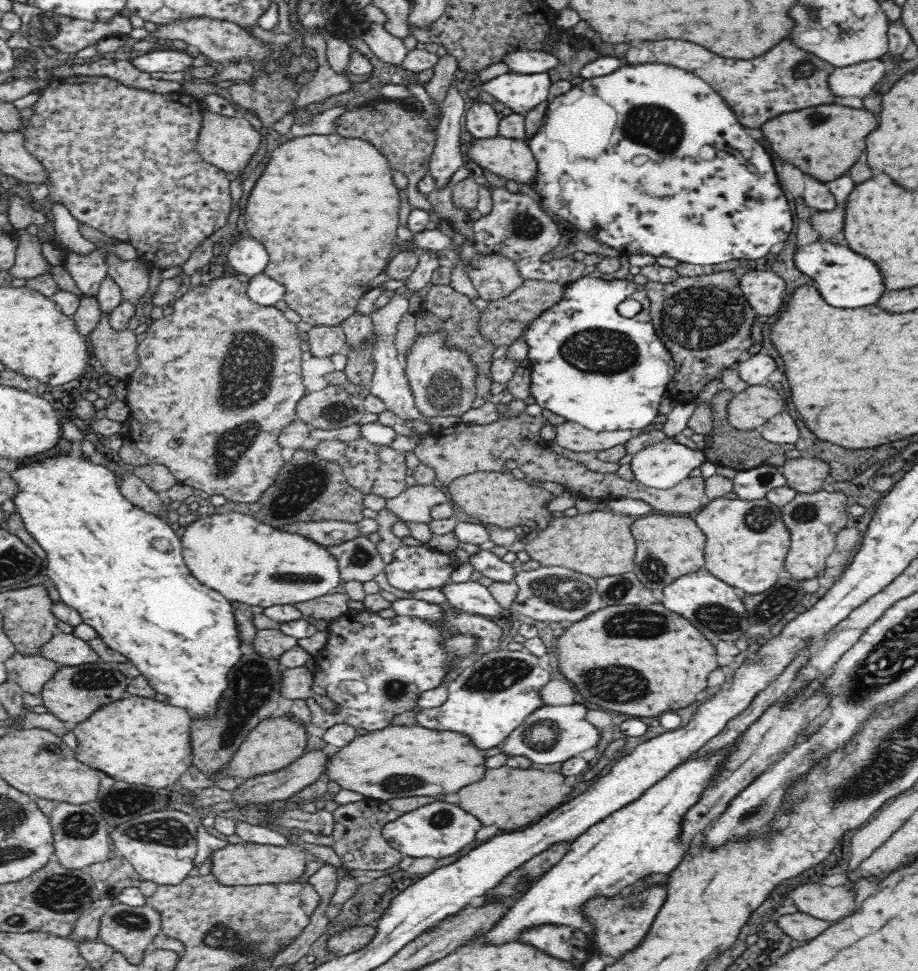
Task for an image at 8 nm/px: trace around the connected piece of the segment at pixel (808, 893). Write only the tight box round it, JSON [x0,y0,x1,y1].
[790,884,856,920]

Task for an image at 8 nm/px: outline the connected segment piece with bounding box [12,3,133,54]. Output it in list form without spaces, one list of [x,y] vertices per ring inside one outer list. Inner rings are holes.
[[[13,3],[12,10],[21,20],[18,32],[28,40],[28,43],[49,46],[61,53],[78,53],[87,47],[96,46],[101,40],[106,40],[109,37],[129,37],[131,39],[132,23],[122,15],[115,16],[107,23],[102,23],[73,19],[27,4]]]

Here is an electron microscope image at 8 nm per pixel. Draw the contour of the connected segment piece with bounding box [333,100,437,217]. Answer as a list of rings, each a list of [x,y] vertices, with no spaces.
[[[386,100],[378,102],[366,102],[366,105],[348,111],[335,120],[334,131],[344,138],[364,139],[384,157],[388,158],[392,169],[405,174],[408,180],[409,203],[412,209],[420,209],[428,212],[430,216],[436,216],[435,209],[427,197],[417,191],[417,185],[422,178],[429,174],[429,162],[432,158],[434,146],[436,146],[437,131],[428,131],[428,119],[422,110],[406,109],[400,100]]]

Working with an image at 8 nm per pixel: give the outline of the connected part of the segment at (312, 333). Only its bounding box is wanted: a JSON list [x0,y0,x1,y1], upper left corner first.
[307,325,346,358]

